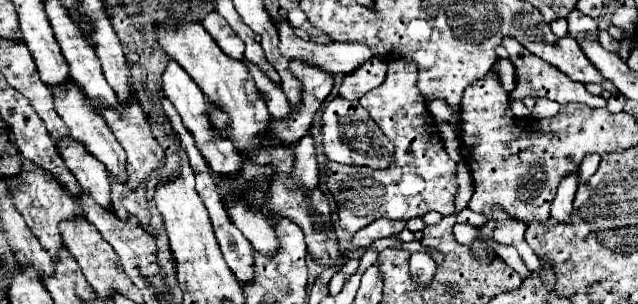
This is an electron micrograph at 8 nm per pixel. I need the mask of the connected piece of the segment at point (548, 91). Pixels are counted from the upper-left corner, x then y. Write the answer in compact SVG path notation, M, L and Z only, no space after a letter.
M506 38L504 40L504 48L508 50L510 54L510 62L516 66L516 88L514 92L510 94L510 98L516 98L516 100L524 100L526 96L534 96L534 98L550 98L558 104L570 104L570 102L582 102L582 104L588 104L590 108L600 108L606 104L606 100L602 96L594 96L590 94L584 84L580 82L574 82L570 80L568 76L564 76L556 66L552 64L546 64L542 58L526 52L526 48L522 48L522 44L518 44L514 38Z

